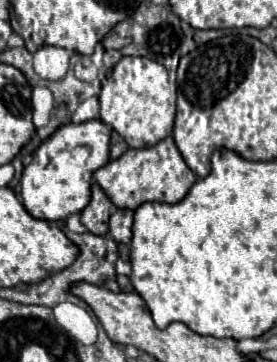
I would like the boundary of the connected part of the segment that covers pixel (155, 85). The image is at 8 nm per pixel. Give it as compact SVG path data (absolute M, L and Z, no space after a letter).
M124 56L104 82L100 92L100 120L112 126L130 148L156 146L172 134L176 116L178 85L176 71L166 70L160 62L150 58Z

